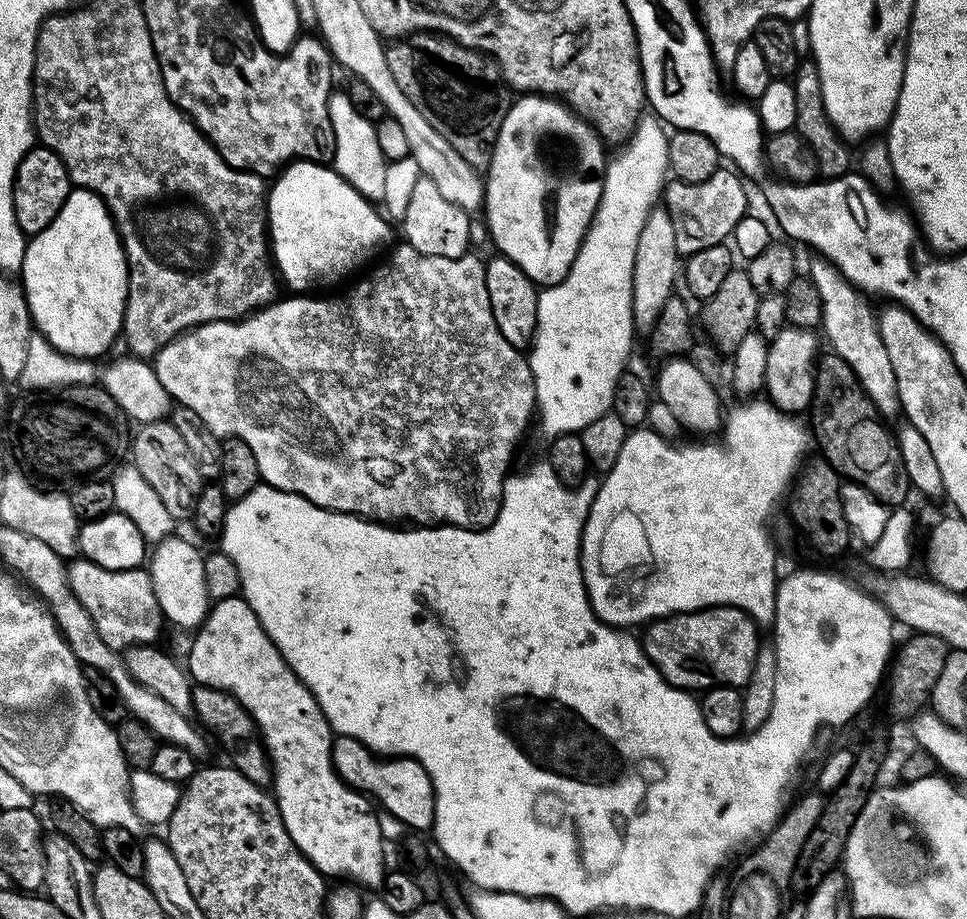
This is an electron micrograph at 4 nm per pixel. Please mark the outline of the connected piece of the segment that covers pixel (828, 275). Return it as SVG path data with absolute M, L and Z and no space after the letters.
M816 254L811 257L806 268L806 274L818 286L818 294L822 298L822 336L828 339L827 347L837 352L854 370L858 382L863 386L864 392L868 395L872 405L881 417L897 415L900 412L900 399L896 389L894 378L894 366L890 366L890 354L880 337L878 327L878 316L867 304L869 301L862 295L860 289L855 288L852 283L840 273L829 260Z

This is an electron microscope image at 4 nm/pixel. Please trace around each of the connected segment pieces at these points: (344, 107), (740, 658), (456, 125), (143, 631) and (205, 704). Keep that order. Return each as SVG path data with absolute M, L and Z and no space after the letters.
M344 90L333 91L332 97L328 100L328 113L336 147L332 152L331 163L336 173L350 186L354 186L354 190L358 190L358 194L362 194L367 200L383 201L389 161L385 160L382 154L382 146L378 146L375 123L358 114L358 110L354 110L348 93Z
M718 604L715 608L701 608L699 612L678 612L674 616L664 616L651 621L643 629L642 643L650 662L662 674L666 682L675 688L685 690L707 690L717 686L743 689L756 665L756 655L760 653L762 641L756 637L758 625L748 613L730 604Z
M416 34L411 39L400 38L389 43L386 62L390 62L394 78L398 86L402 86L402 94L406 94L406 98L422 110L424 117L444 133L446 142L450 142L472 168L481 174L487 173L492 165L496 139L510 107L510 89L504 83L504 75L496 61L447 36Z
M91 558L75 560L67 565L68 581L78 602L91 614L102 642L117 650L127 650L135 644L155 645L160 631L166 627L166 619L159 608L149 573L143 567L104 569Z
M196 684L192 690L192 712L195 719L209 733L212 731L220 739L221 746L232 755L231 767L238 769L246 779L260 788L267 789L272 784L272 761L268 759L260 729L253 722L252 715L238 702L238 698L234 698L230 692Z

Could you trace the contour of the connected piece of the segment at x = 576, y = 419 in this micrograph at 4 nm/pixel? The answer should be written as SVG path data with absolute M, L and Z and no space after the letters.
M644 114L636 122L636 129L632 132L627 142L619 149L616 157L607 161L604 169L604 189L600 195L600 205L596 207L596 212L592 215L592 224L588 227L588 232L584 235L584 240L580 244L578 254L566 274L556 284L549 284L540 292L538 298L538 322L536 323L536 333L532 335L530 351L527 353L528 365L534 378L536 387L536 412L538 413L538 424L544 432L562 432L558 434L579 434L583 432L585 426L594 422L594 418L602 418L612 406L614 390L618 386L618 378L629 367L628 355L632 352L632 275L634 274L634 254L638 254L638 238L642 235L642 226L646 226L646 218L657 207L661 199L666 177L669 175L668 167L668 137L669 133L662 127L661 121L655 115Z

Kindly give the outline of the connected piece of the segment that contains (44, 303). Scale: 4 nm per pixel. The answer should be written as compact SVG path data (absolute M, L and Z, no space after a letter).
M73 187L71 194L62 206L62 210L58 210L58 218L54 218L54 222L50 222L50 226L46 230L42 230L37 236L33 236L27 241L24 249L23 276L24 297L28 299L28 309L32 315L35 331L45 340L48 340L50 346L54 346L59 352L64 352L73 358L96 358L92 356L102 355L115 340L118 340L124 327L124 304L128 301L128 259L124 256L124 245L119 232L116 230L116 223L112 221L112 213L108 211L108 207L99 194L85 188Z

